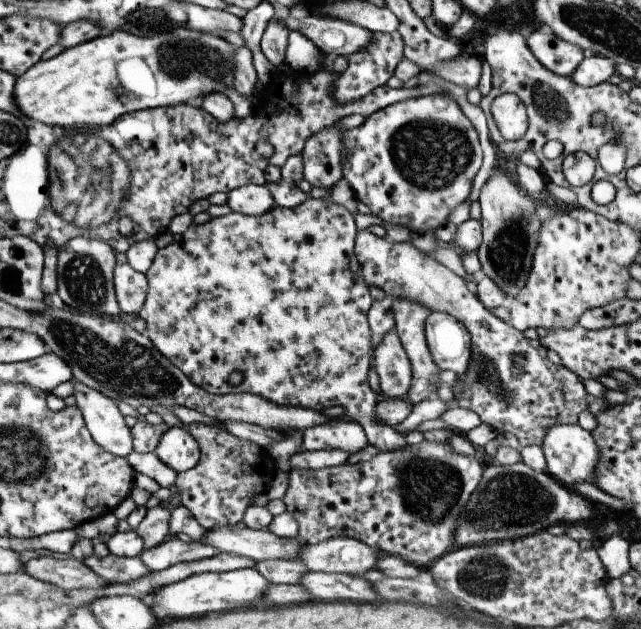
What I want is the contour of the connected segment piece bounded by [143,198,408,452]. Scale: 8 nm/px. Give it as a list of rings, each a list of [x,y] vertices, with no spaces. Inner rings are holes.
[[[308,198],[306,202],[302,202],[296,208],[275,206],[262,216],[248,216],[232,211],[225,216],[212,217],[210,221],[200,225],[192,223],[192,226],[183,232],[180,242],[174,241],[166,247],[158,249],[150,270],[145,272],[146,278],[148,278],[148,294],[143,306],[144,312],[146,312],[146,316],[144,316],[145,335],[154,344],[154,348],[166,356],[176,368],[179,368],[194,386],[202,388],[207,393],[226,395],[248,392],[262,396],[264,400],[270,400],[270,402],[288,406],[304,406],[304,408],[322,411],[332,406],[342,406],[344,418],[360,424],[364,428],[369,444],[376,447],[379,452],[402,450],[408,446],[406,435],[396,432],[393,427],[376,418],[376,404],[380,398],[370,388],[368,382],[368,370],[370,370],[370,362],[372,362],[372,342],[370,342],[372,334],[370,334],[367,314],[373,301],[368,290],[369,286],[364,282],[362,276],[352,272],[348,265],[354,256],[357,232],[354,217],[344,206],[315,198]],[[235,371],[243,376],[242,382],[239,384],[230,382],[229,376]]]

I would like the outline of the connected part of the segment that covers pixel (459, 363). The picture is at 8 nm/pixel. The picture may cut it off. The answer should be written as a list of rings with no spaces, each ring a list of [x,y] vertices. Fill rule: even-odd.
[[[431,312],[426,318],[425,336],[431,356],[440,370],[466,374],[472,354],[470,332],[457,318],[443,312]]]

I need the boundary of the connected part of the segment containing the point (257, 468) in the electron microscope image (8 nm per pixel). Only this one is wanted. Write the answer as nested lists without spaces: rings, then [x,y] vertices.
[[[204,423],[186,427],[198,442],[200,458],[194,468],[178,473],[175,485],[181,504],[206,530],[238,524],[252,500],[268,491],[276,470],[274,460],[259,444],[240,440],[220,427]]]

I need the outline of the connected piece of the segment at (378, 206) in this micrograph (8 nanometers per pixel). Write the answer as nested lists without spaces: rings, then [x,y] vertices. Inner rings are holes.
[[[432,94],[406,98],[371,114],[362,125],[344,130],[342,144],[347,151],[349,148],[355,150],[354,158],[342,154],[342,174],[357,200],[366,204],[371,214],[378,215],[384,222],[406,226],[411,232],[422,234],[434,233],[444,226],[456,206],[473,198],[470,189],[483,161],[479,134],[471,120],[452,97],[443,99]]]

